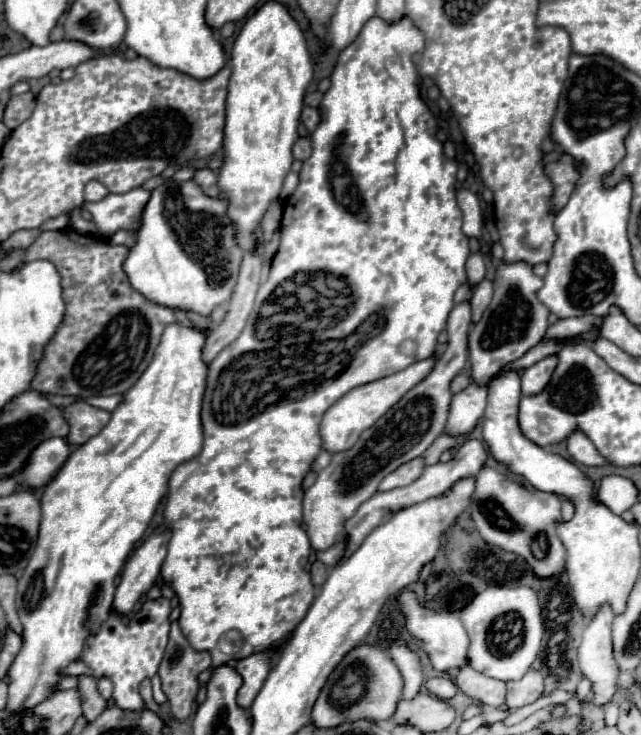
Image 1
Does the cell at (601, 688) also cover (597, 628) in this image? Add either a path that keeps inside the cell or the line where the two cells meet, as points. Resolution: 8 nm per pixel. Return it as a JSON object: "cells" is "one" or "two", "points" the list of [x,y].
{"cells":"one","points":[[597,658]]}

